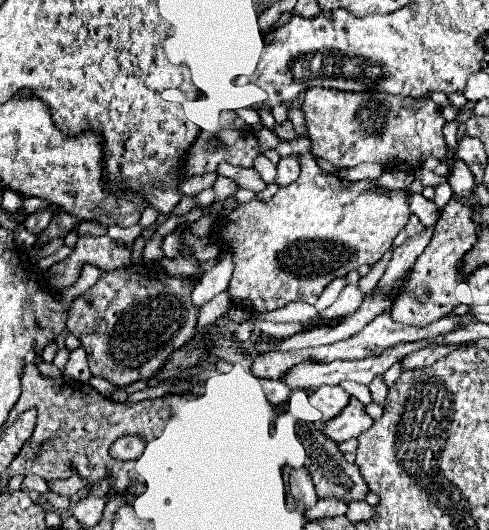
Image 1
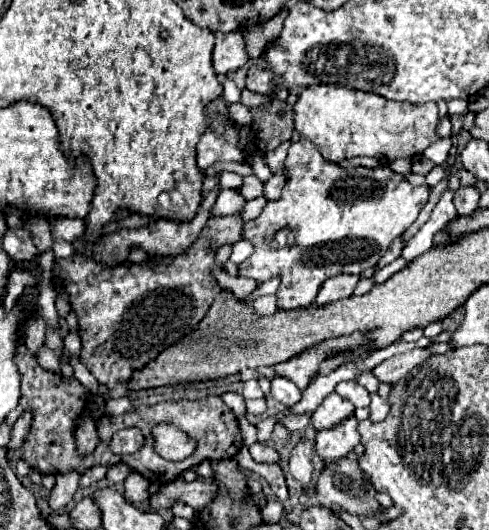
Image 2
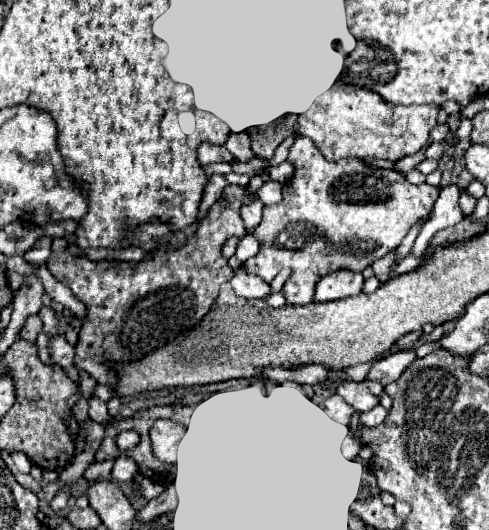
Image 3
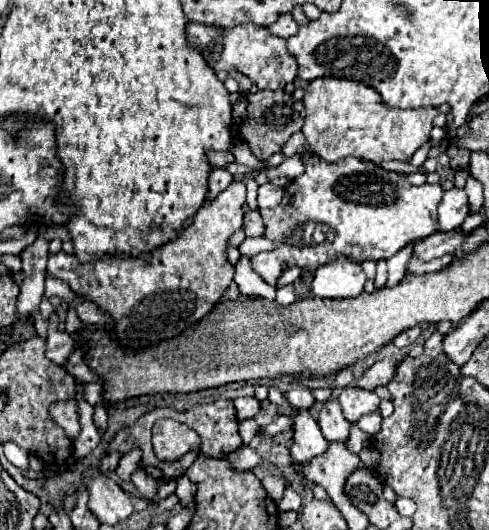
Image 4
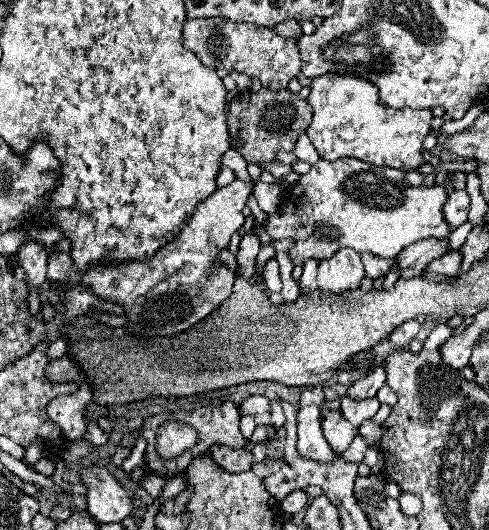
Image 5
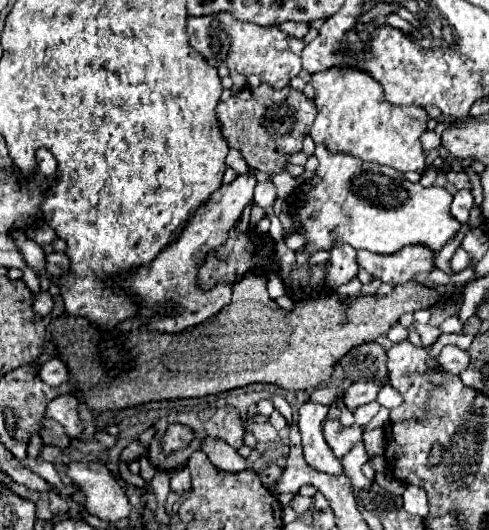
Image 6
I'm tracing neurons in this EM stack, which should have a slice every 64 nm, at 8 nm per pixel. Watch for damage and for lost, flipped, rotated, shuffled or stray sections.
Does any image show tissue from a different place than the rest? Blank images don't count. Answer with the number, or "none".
none

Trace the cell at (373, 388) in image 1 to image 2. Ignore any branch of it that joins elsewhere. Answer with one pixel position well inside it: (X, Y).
(379, 408)

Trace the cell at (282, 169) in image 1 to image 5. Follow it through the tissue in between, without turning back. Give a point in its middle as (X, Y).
(269, 197)

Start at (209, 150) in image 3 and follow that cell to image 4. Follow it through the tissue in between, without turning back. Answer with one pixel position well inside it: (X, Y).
(219, 160)

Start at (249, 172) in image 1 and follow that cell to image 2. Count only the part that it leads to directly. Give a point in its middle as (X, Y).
(252, 187)

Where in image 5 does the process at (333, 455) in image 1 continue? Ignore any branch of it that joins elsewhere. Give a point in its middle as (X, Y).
(370, 494)

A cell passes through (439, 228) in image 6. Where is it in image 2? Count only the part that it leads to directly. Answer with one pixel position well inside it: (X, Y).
(343, 220)

